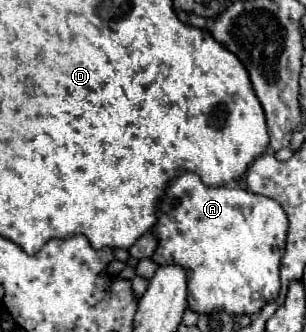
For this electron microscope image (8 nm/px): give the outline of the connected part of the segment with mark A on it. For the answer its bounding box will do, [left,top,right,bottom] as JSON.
[152,172,288,316]

